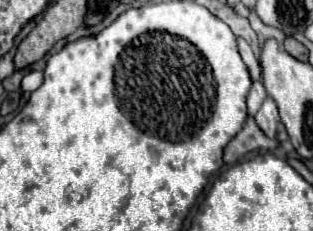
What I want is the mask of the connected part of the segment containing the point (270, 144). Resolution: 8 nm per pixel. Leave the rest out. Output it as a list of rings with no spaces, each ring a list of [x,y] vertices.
[[[247,117],[243,129],[229,141],[229,145],[225,147],[225,153],[223,153],[223,161],[227,165],[235,165],[239,157],[243,157],[245,153],[249,151],[255,151],[255,149],[270,149],[277,148],[278,142],[275,139],[267,139],[261,129],[255,125],[253,117]]]

